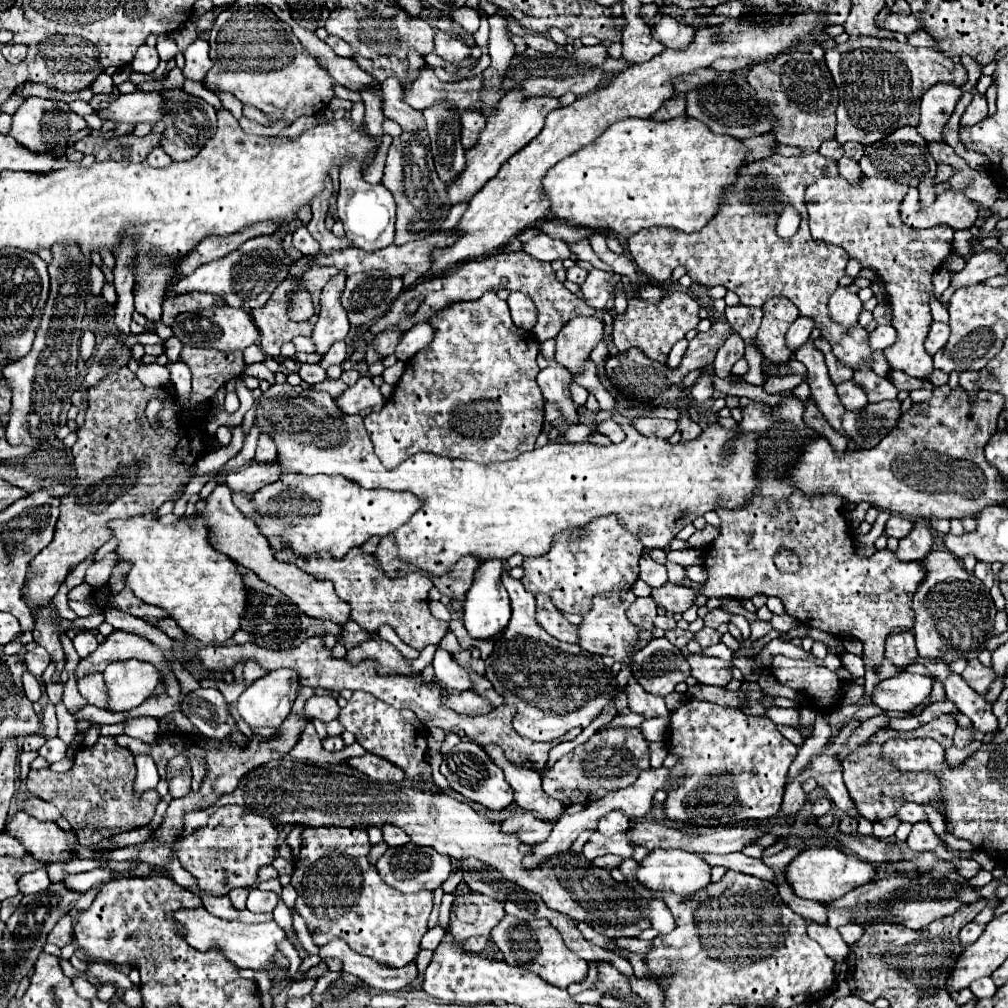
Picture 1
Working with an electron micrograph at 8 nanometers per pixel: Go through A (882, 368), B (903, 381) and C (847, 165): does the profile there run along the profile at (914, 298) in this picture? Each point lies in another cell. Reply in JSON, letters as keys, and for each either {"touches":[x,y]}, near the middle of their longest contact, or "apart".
{"A":{"touches":[886,360]},"B":{"touches":[908,374]},"C":{"touches":[849,180]}}

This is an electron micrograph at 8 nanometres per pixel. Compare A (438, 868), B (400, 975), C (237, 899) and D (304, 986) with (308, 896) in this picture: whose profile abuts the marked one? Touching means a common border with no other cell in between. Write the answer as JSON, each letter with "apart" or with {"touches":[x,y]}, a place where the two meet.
{"A":{"touches":[396,888]},"B":{"touches":[364,955]},"C":"apart","D":"apart"}

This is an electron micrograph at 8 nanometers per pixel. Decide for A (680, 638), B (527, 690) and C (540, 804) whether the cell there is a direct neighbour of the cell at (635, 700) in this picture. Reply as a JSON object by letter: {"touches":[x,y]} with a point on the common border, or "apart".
{"A":"apart","B":{"touches":[628,698]},"C":"apart"}

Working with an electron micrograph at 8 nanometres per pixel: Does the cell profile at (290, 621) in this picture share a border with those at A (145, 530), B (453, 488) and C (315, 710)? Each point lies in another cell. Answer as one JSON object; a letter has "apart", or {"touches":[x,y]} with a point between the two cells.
{"A":{"touches":[245,593]},"B":"apart","C":"apart"}

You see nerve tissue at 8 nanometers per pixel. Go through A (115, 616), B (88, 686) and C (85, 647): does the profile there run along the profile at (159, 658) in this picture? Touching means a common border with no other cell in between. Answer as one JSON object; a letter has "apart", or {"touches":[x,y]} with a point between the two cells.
{"A":{"touches":[144,637]},"B":{"touches":[89,673]},"C":{"touches":[91,652]}}

